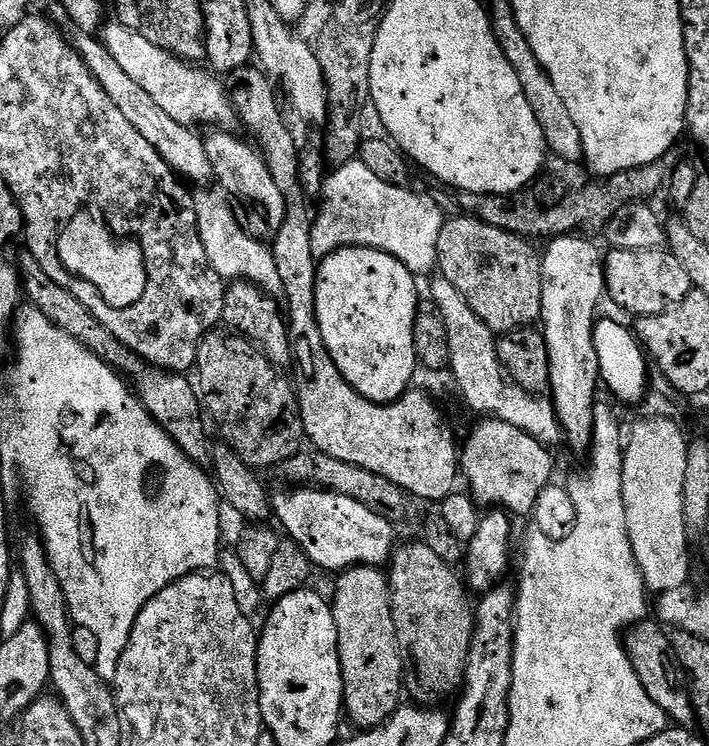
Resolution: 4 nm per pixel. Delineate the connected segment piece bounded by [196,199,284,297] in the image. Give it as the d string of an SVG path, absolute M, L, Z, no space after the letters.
M227 199L224 200L208 200L196 209L196 228L200 231L200 241L210 266L225 282L247 281L257 284L268 295L279 297L284 287L271 247L254 239L244 227L237 209Z

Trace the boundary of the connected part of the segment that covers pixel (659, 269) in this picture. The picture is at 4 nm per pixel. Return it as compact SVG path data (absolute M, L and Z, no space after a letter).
M611 249L605 257L605 285L610 298L632 316L656 316L683 302L693 291L688 272L671 251Z

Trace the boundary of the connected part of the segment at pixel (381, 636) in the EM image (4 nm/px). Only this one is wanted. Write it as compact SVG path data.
M357 566L339 573L336 600L331 601L344 670L344 712L360 730L379 728L390 720L401 707L400 692L402 696L406 688L406 661L400 655L392 613L392 585L380 572L376 566Z

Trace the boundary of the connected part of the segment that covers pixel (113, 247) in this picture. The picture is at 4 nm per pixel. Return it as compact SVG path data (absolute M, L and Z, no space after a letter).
M82 210L67 219L57 235L57 248L64 268L98 287L108 306L113 306L114 309L132 308L145 294L148 266L144 251L133 240L117 240L97 213Z

